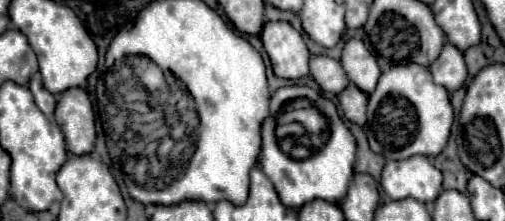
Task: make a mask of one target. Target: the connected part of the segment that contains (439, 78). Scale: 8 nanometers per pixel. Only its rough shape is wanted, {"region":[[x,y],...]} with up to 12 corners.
{"region":[[451,43],[429,65],[447,91],[467,79],[463,53]]}

